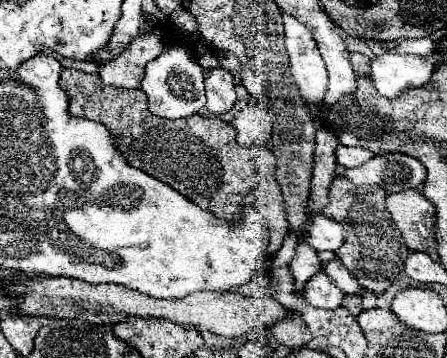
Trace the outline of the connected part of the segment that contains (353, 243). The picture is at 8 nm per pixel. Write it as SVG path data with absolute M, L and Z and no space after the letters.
M334 177L328 199L330 203L324 207L322 215L344 227L344 245L336 251L336 257L348 271L352 271L352 275L356 275L358 283L366 291L372 291L374 295L386 293L386 289L402 275L404 259L410 251L384 207L384 189L376 185L354 185L346 177Z

